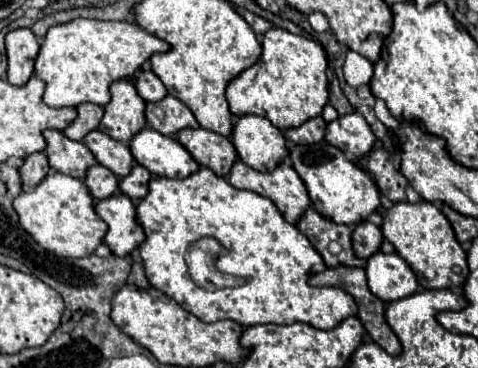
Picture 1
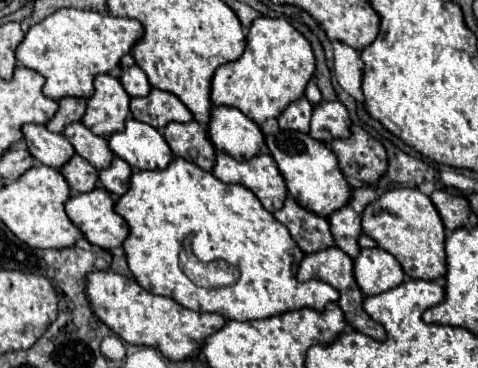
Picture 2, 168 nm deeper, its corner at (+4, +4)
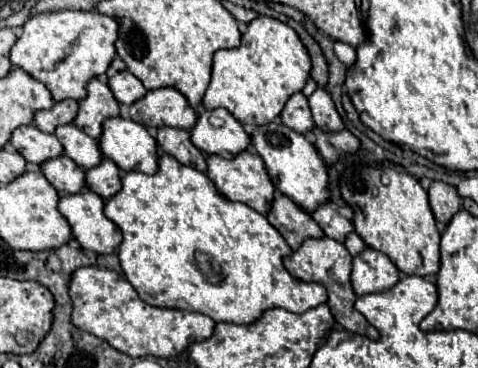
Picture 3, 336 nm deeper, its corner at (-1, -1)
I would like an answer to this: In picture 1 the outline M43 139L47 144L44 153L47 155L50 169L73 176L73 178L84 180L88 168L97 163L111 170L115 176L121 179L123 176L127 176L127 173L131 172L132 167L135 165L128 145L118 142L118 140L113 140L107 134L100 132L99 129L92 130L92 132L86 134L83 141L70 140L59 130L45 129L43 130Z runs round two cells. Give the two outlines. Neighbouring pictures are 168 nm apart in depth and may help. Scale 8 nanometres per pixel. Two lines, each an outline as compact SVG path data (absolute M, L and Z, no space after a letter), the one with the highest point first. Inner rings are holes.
M45 129L43 139L47 144L44 153L52 171L84 180L88 168L96 164L95 156L82 141L70 140L62 131Z
M99 129L86 134L82 143L91 150L91 155L95 156L97 164L111 170L120 179L127 176L127 173L131 172L135 165L128 145L113 140L107 134L100 132Z

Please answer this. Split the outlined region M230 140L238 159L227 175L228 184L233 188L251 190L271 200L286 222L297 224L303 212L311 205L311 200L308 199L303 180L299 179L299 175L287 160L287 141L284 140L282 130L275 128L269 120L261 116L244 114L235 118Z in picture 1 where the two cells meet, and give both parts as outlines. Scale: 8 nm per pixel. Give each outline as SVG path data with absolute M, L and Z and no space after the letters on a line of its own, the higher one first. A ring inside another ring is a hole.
M261 116L235 118L230 140L238 160L258 172L271 172L288 157L282 130Z
M237 159L227 175L227 182L233 188L251 190L251 192L271 200L283 219L291 224L297 224L303 212L311 205L311 200L308 199L307 187L304 187L303 180L299 179L299 175L288 160L278 164L277 168L271 172L258 172L258 170L253 170L249 165L243 164L241 160Z

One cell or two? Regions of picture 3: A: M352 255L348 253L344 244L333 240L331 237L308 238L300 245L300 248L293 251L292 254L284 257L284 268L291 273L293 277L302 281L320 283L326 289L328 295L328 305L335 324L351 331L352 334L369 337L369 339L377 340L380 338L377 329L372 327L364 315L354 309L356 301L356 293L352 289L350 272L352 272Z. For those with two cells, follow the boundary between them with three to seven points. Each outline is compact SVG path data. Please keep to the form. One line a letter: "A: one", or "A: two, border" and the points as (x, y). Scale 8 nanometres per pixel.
A: one

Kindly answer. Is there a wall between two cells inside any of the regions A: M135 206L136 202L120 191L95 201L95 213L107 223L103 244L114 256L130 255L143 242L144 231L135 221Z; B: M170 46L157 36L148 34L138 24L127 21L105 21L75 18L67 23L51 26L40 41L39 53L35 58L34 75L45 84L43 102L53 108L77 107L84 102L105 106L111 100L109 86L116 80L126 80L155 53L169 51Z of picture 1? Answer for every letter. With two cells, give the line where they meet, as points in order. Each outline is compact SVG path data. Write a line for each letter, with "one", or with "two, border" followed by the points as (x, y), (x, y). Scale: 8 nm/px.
A: one
B: one

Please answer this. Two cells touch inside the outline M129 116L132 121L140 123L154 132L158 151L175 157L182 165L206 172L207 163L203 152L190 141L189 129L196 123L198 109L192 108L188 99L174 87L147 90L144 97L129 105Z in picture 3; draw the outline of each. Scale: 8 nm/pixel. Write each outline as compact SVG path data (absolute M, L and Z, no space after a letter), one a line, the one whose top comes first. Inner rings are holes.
M162 87L160 89L147 90L144 97L129 105L129 116L132 121L140 123L150 129L157 131L160 127L174 127L189 130L194 127L197 119L198 109L192 108L188 99L174 87Z
M160 127L154 131L154 136L160 153L175 157L182 165L206 172L205 155L190 141L189 130Z

